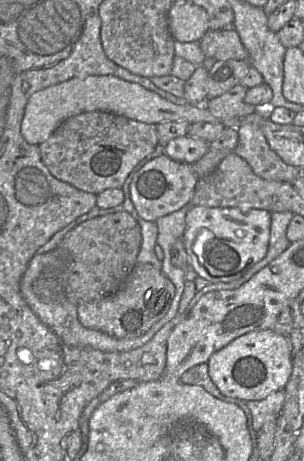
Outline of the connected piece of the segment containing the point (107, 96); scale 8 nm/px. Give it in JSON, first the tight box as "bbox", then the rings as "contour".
{"bbox":[20,75,238,145],"contour":[[[88,75],[73,77],[32,94],[25,106],[20,127],[21,135],[27,143],[40,145],[66,119],[91,111],[110,112],[155,125],[166,121],[183,121],[189,124],[221,122],[226,127],[238,125],[238,122],[218,120],[204,105],[191,105],[184,101],[173,104],[137,83],[128,82],[113,75]]]}

